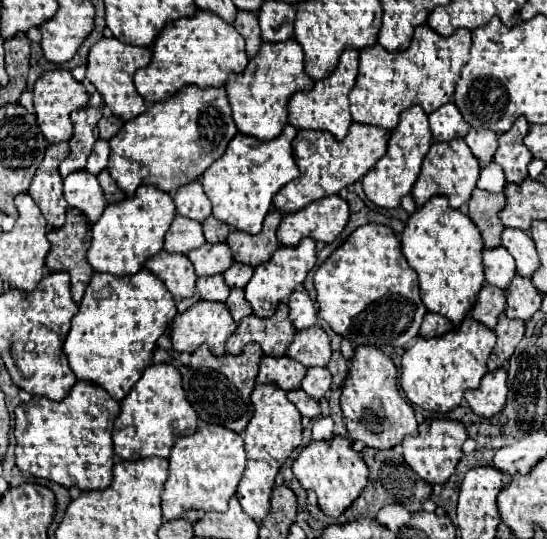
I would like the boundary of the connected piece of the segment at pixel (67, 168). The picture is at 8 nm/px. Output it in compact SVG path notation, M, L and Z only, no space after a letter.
M86 106L86 108L70 114L70 120L74 126L74 136L68 142L70 156L66 160L62 160L62 164L58 166L62 178L66 178L68 174L72 174L76 170L84 170L86 160L98 140L98 120L100 118L102 118L102 110L92 108L92 106Z

